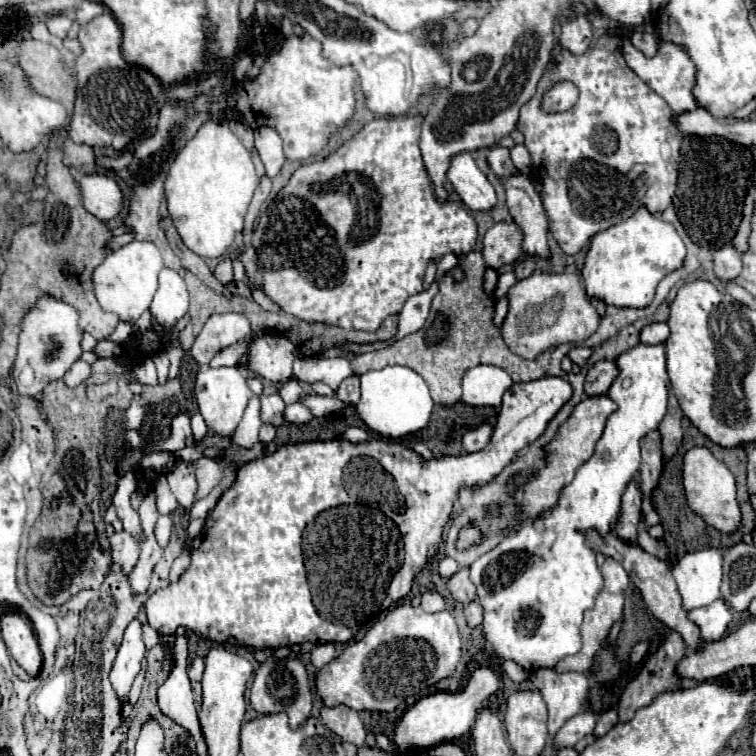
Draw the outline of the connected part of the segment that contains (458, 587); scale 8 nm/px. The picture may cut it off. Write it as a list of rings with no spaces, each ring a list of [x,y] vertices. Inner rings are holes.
[[[460,568],[450,580],[448,580],[448,590],[456,602],[468,604],[476,598],[476,586],[468,578],[468,568]]]

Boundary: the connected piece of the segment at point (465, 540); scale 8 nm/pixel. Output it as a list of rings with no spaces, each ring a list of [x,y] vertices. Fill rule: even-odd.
[[[474,526],[464,528],[464,530],[460,532],[460,538],[458,538],[458,548],[466,548],[466,546],[470,546],[470,544],[474,544],[474,542],[480,542],[480,532],[478,532]]]

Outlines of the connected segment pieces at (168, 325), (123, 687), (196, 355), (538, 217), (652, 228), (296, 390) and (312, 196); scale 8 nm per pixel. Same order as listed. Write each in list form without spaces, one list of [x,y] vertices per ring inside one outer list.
[[[164,268],[158,278],[160,286],[150,304],[150,312],[152,318],[170,332],[176,322],[188,312],[188,292],[184,278],[170,268]]]
[[[132,620],[126,628],[124,640],[120,644],[118,656],[114,660],[114,666],[110,670],[110,682],[112,688],[116,690],[118,698],[124,700],[132,688],[132,682],[136,678],[136,674],[142,668],[142,658],[144,658],[146,646],[142,642],[142,630],[140,630],[140,622]]]
[[[214,314],[204,324],[192,346],[192,358],[198,364],[208,364],[220,350],[238,342],[236,314]]]
[[[514,172],[504,180],[504,188],[510,214],[524,232],[524,252],[548,258],[548,218],[532,180],[522,172]]]
[[[640,206],[628,220],[624,220],[616,226],[610,226],[608,230],[602,230],[592,236],[592,244],[586,254],[586,264],[582,270],[586,294],[588,294],[588,298],[598,298],[604,304],[616,306],[616,308],[646,308],[654,300],[658,282],[672,270],[682,268],[684,258],[686,258],[686,246],[684,246],[682,238],[678,236],[676,228],[672,224],[660,220],[658,216],[650,214],[648,208]]]
[[[288,380],[286,384],[282,384],[280,390],[278,390],[278,394],[284,400],[284,404],[294,404],[294,402],[302,400],[302,396],[304,396],[298,380]]]
[[[416,114],[416,116],[400,116],[400,118],[378,116],[372,122],[368,122],[344,146],[340,146],[334,154],[330,154],[326,160],[300,166],[292,174],[292,178],[286,184],[286,188],[282,188],[278,192],[278,196],[272,200],[272,204],[260,216],[260,222],[258,222],[258,226],[254,230],[254,236],[252,236],[252,246],[246,248],[246,252],[240,256],[240,260],[244,262],[246,272],[248,272],[248,284],[258,286],[262,290],[268,290],[268,296],[272,300],[280,300],[282,310],[292,314],[292,316],[296,316],[298,320],[372,332],[372,330],[376,330],[382,324],[382,320],[386,316],[398,314],[402,310],[404,302],[410,296],[422,292],[422,278],[424,278],[424,272],[426,272],[430,262],[440,262],[442,256],[446,256],[446,254],[464,256],[464,254],[472,252],[476,248],[476,240],[478,240],[478,224],[476,224],[476,220],[472,218],[472,214],[460,202],[452,202],[452,200],[438,202],[438,198],[434,194],[432,180],[428,178],[428,172],[426,172],[426,168],[422,164],[422,156],[420,156],[420,148],[418,148],[422,120],[424,118],[420,114]]]

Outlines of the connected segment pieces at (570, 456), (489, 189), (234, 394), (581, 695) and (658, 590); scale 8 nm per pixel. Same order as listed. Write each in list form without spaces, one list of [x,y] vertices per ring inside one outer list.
[[[606,394],[604,396],[590,396],[574,408],[572,416],[560,426],[560,430],[556,432],[556,438],[548,446],[548,452],[550,452],[548,466],[540,474],[536,474],[526,486],[522,486],[522,490],[518,490],[514,494],[514,498],[522,506],[522,520],[536,518],[542,512],[548,512],[556,506],[556,502],[560,498],[560,490],[564,490],[564,486],[568,486],[568,482],[572,482],[576,470],[588,458],[592,458],[592,454],[596,450],[596,442],[600,440],[606,420],[612,412],[616,412],[616,402],[612,402],[612,398],[608,398]]]
[[[468,152],[452,158],[446,176],[468,210],[488,212],[496,206],[494,186],[488,182],[486,174],[476,166],[474,158]]]
[[[202,366],[198,370],[196,376],[196,386],[194,386],[194,394],[196,394],[196,402],[200,408],[200,414],[204,416],[206,424],[210,430],[222,434],[222,436],[232,436],[248,402],[252,400],[254,392],[248,388],[244,374],[240,372],[238,366],[230,366],[230,368],[210,368],[210,366]]]
[[[544,668],[544,670],[530,672],[530,680],[542,692],[542,698],[548,706],[548,732],[550,734],[554,734],[568,718],[576,716],[582,710],[582,702],[584,702],[586,692],[588,692],[588,676],[586,674],[582,674],[582,672],[562,672],[562,674],[558,674],[552,668]]]
[[[588,530],[588,546],[592,546],[592,550],[604,554],[604,556],[610,556],[614,560],[618,560],[620,564],[624,564],[626,572],[630,574],[632,582],[640,588],[642,592],[642,598],[646,602],[646,606],[650,608],[650,612],[660,620],[664,622],[666,626],[670,626],[672,630],[680,632],[680,636],[684,638],[684,642],[690,646],[690,650],[698,650],[702,646],[700,642],[700,630],[696,624],[692,624],[686,616],[686,612],[682,610],[682,598],[676,590],[676,582],[670,574],[670,566],[662,560],[658,560],[656,556],[650,556],[648,552],[644,552],[636,542],[624,542],[620,540],[614,532],[608,532],[608,534],[596,534],[596,530]]]

